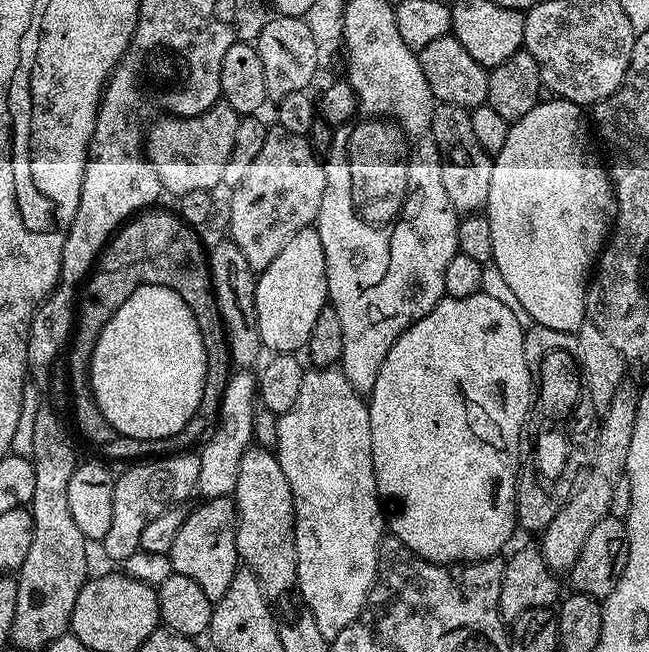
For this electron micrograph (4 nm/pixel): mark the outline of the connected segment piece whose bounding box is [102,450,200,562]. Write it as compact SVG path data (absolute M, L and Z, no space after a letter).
M185 450L175 454L157 455L157 460L141 459L132 462L124 473L115 477L114 515L110 521L110 530L102 541L102 548L110 559L123 562L130 554L140 551L142 530L166 510L183 505L184 500L194 496L198 482L200 457L195 451Z

